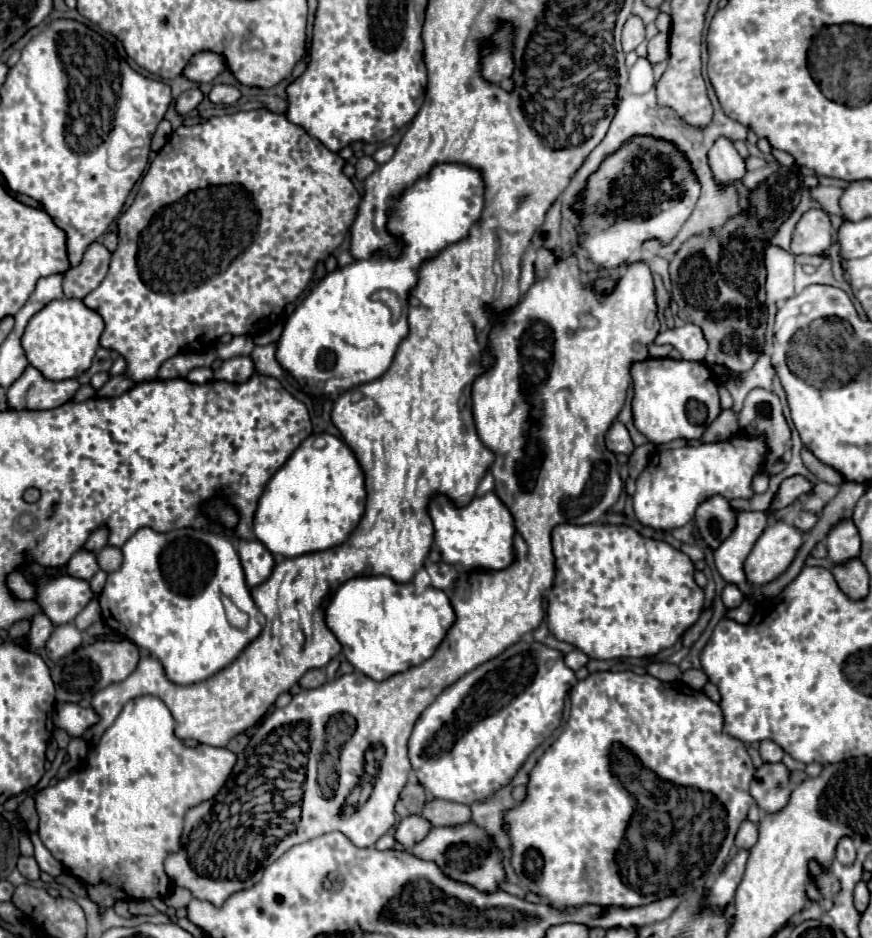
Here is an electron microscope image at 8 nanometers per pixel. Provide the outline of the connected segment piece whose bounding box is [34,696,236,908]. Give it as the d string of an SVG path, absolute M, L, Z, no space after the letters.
M138 696L124 706L116 722L88 754L88 766L78 768L72 776L34 796L40 816L40 840L56 860L88 886L90 900L102 908L110 908L114 900L164 898L172 888L164 872L164 858L170 852L178 852L184 814L188 808L214 798L226 784L234 764L236 754L226 748L206 744L200 744L200 748L184 746L174 736L174 718L166 704L156 696Z

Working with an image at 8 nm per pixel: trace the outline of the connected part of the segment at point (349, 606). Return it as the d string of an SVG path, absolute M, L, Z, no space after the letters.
M360 576L344 582L326 610L326 624L342 644L348 662L378 682L428 660L454 620L456 614L444 590L426 588L418 594L412 582L398 584L388 576Z

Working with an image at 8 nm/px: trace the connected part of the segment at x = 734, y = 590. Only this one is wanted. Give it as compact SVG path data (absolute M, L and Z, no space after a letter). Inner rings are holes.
M726 584L724 592L722 592L722 602L724 602L724 606L726 606L728 610L732 610L732 608L738 608L738 606L742 604L742 600L744 600L744 594L740 592L740 588L734 586L734 584Z

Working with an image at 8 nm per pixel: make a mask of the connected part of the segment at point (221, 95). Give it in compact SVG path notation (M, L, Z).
M216 84L212 88L212 92L208 94L208 98L214 102L214 104L232 104L240 98L240 90L236 86L230 86L230 84Z

